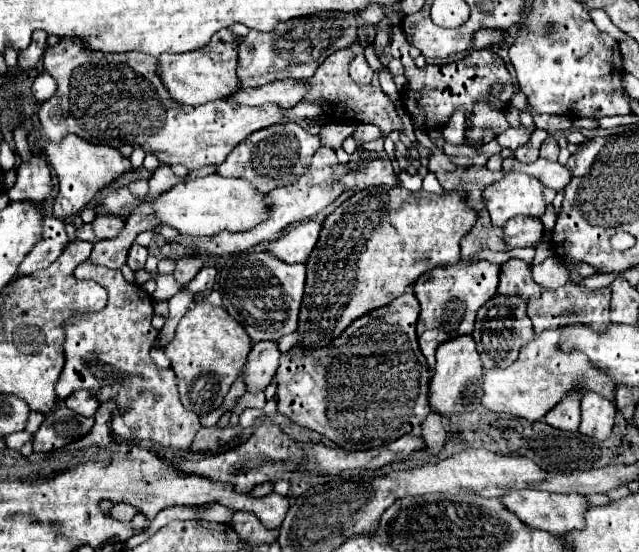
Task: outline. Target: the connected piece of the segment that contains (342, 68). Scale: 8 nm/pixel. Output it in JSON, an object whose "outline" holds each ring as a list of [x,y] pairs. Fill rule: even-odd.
{"outline":[[[343,49],[337,51],[335,55],[329,55],[317,69],[317,73],[307,79],[307,95],[305,101],[313,101],[319,103],[323,109],[323,113],[327,114],[327,118],[335,118],[342,121],[342,116],[345,120],[354,120],[361,123],[373,123],[381,129],[381,137],[387,137],[391,131],[403,131],[403,121],[395,111],[393,101],[377,87],[359,87],[355,81],[351,81],[349,77],[349,63],[353,61],[353,51],[351,49]]]}

